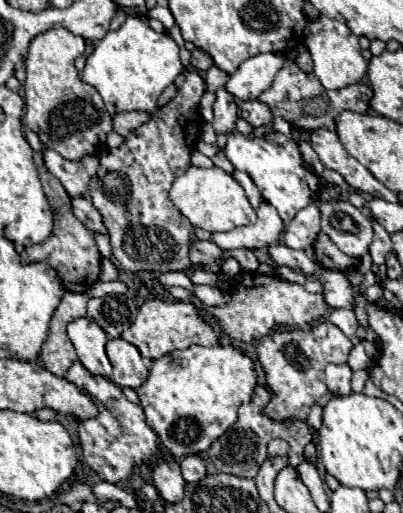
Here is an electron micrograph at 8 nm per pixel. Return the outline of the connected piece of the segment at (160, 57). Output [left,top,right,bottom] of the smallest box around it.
[82,16,184,116]

